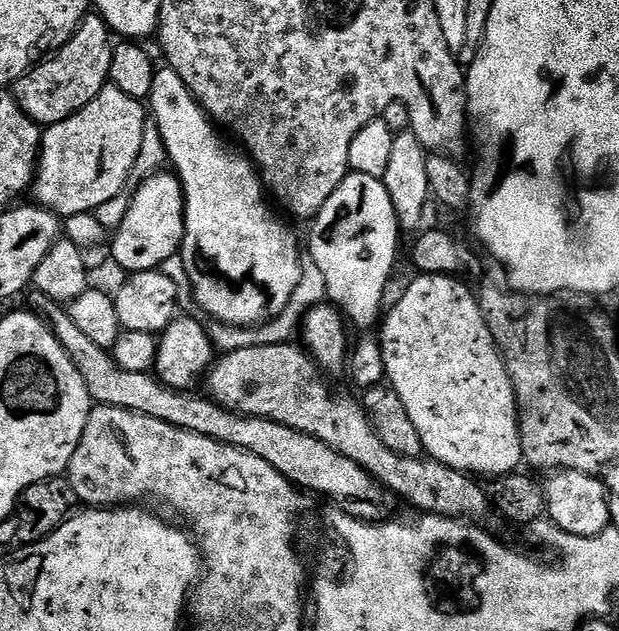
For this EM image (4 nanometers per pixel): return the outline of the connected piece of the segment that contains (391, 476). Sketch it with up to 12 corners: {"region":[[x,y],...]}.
{"region":[[298,343],[220,355],[223,408],[321,438],[429,516],[479,518],[474,475],[385,446]]}

